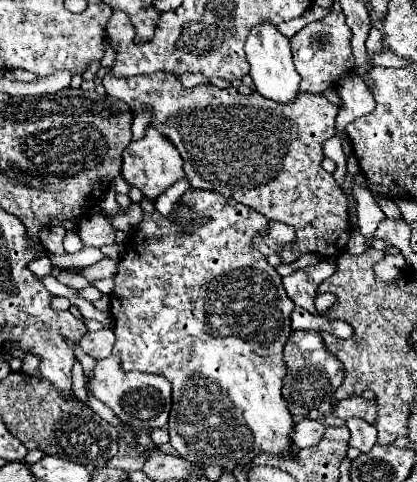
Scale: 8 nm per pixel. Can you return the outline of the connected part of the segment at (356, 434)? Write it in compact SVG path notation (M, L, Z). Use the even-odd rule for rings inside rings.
M348 419L346 427L350 429L350 447L356 447L368 453L376 443L376 427L366 423L364 419Z

